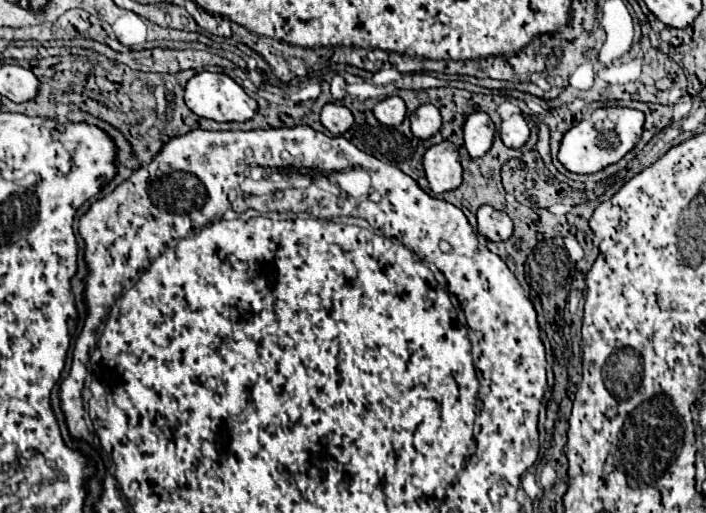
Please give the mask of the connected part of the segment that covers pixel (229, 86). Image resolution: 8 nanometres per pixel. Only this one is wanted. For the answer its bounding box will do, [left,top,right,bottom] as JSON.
[185,71,257,121]

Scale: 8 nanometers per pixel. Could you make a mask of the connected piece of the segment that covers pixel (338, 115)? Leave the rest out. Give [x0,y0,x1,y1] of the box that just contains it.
[321,103,353,135]

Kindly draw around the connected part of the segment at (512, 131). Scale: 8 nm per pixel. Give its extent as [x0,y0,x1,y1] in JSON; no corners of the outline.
[499,113,529,149]

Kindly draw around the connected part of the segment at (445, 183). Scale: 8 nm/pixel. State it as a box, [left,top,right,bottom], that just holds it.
[423,141,461,193]

